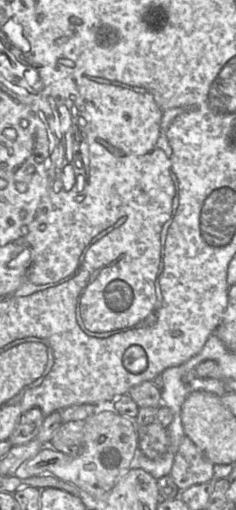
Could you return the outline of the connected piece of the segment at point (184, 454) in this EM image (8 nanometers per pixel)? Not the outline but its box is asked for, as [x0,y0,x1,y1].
[170,435,214,491]

